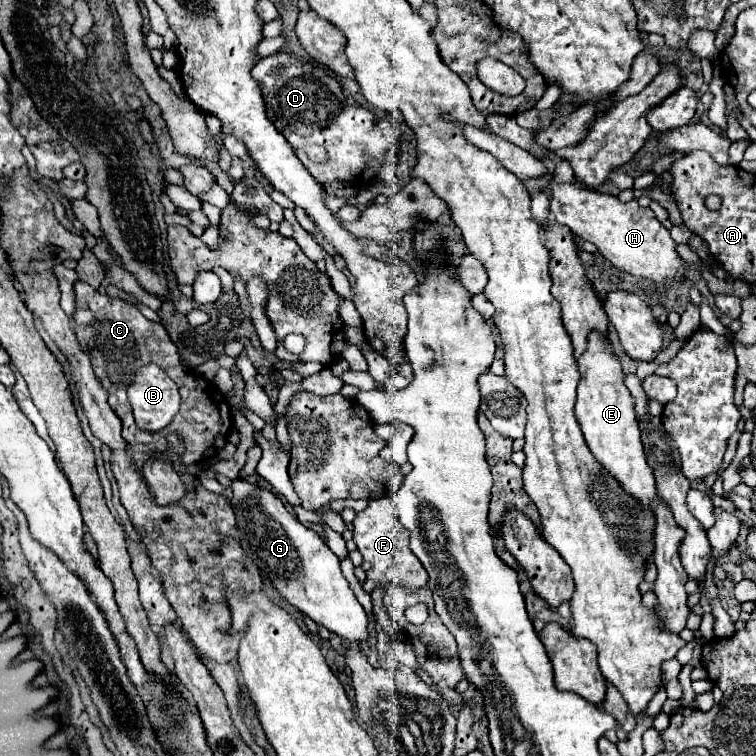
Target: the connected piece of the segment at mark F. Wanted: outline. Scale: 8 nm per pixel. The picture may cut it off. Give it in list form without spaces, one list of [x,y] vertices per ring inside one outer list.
[[[382,496],[374,498],[368,502],[368,508],[356,514],[354,520],[354,542],[362,554],[362,568],[366,572],[366,582],[364,590],[372,594],[376,588],[386,592],[390,584],[400,584],[404,586],[410,594],[422,590],[428,584],[426,570],[422,568],[420,560],[410,552],[408,546],[408,536],[406,528],[398,520],[398,508],[394,508],[394,498],[392,496]]]

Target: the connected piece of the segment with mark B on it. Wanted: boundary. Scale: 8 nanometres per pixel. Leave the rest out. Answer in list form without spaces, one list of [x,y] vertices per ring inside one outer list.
[[[154,362],[136,372],[128,388],[128,400],[140,430],[158,432],[166,428],[180,410],[180,394],[168,374]]]

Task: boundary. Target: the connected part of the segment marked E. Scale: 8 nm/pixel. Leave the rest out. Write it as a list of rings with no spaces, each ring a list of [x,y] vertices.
[[[590,334],[588,336],[588,350],[582,354],[582,366],[580,366],[580,374],[582,374],[582,382],[578,386],[578,402],[576,402],[576,416],[582,428],[582,434],[588,442],[590,452],[596,456],[596,460],[608,470],[610,476],[614,476],[614,480],[618,480],[618,484],[622,484],[622,490],[630,496],[636,496],[636,500],[642,506],[652,506],[654,498],[656,498],[656,480],[654,480],[654,470],[648,466],[646,462],[646,454],[644,454],[644,446],[642,446],[642,438],[640,438],[640,428],[638,428],[638,420],[634,414],[634,398],[630,396],[628,388],[624,386],[624,374],[620,368],[618,358],[614,356],[610,342],[604,340],[600,334]]]

